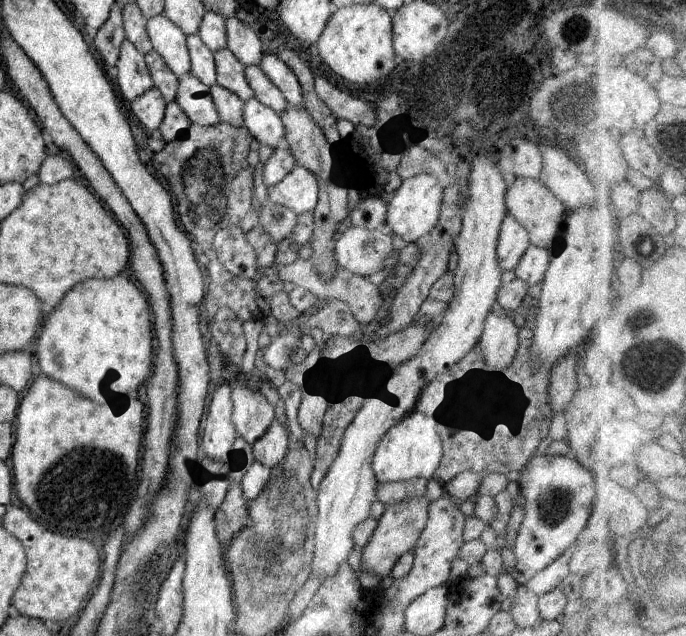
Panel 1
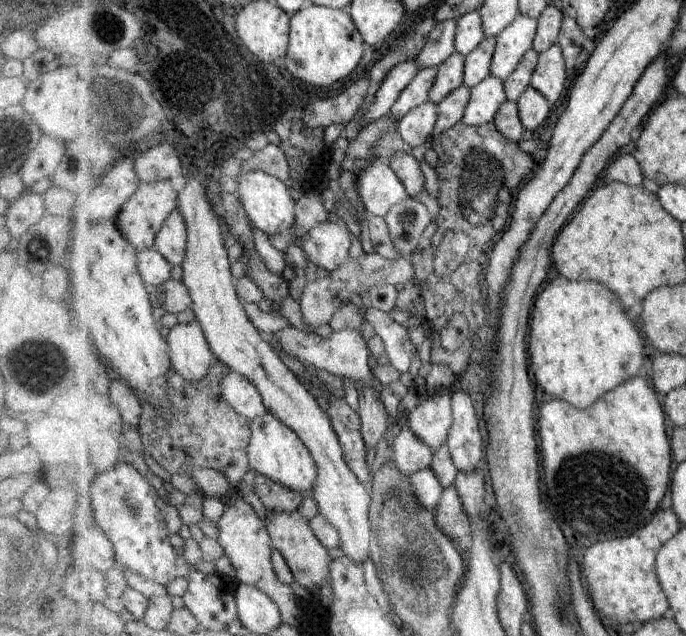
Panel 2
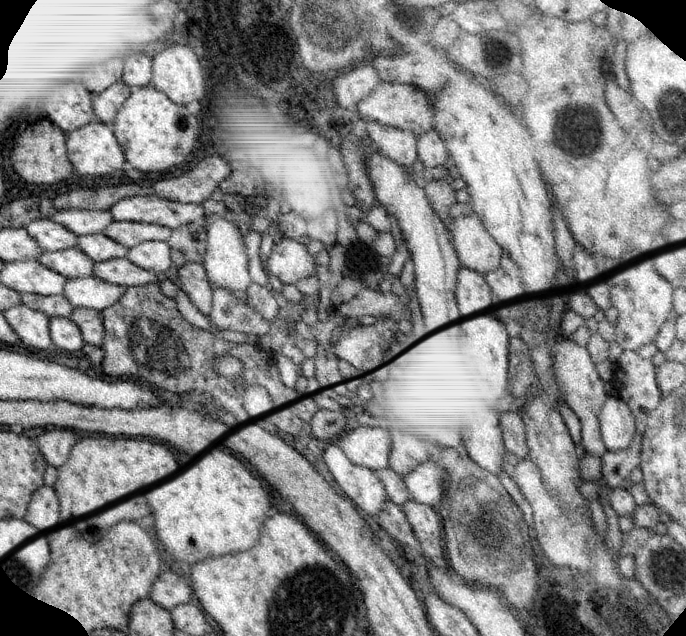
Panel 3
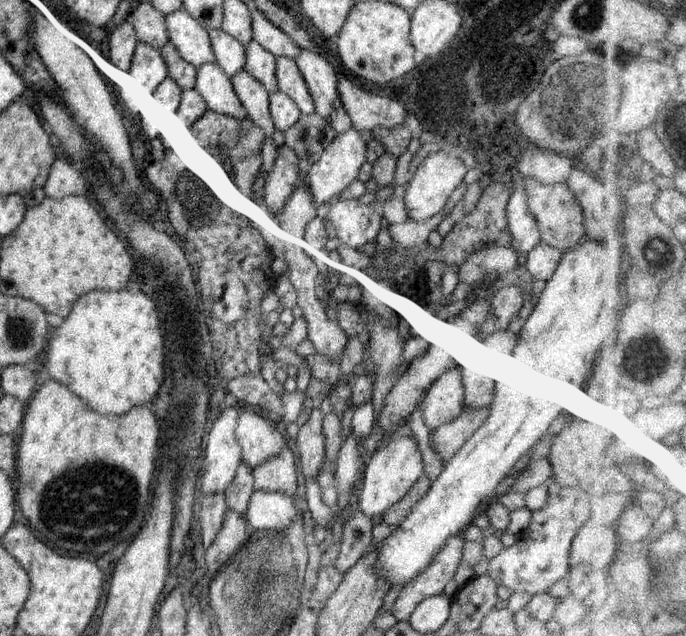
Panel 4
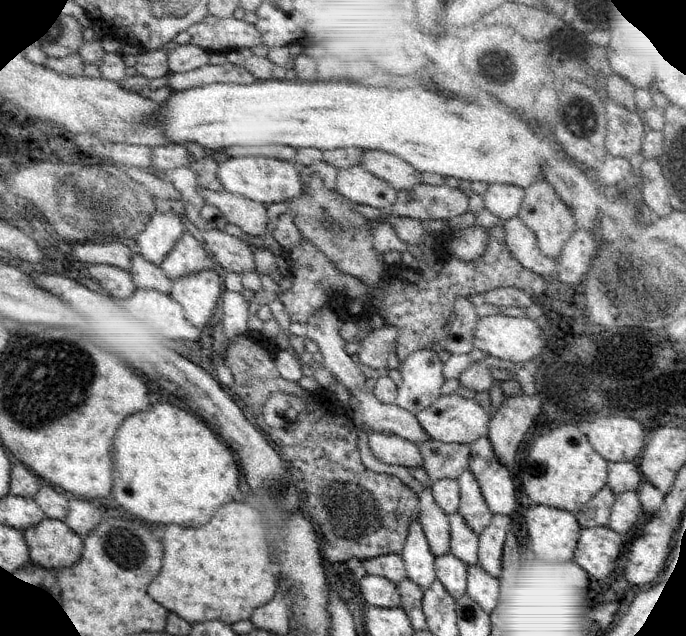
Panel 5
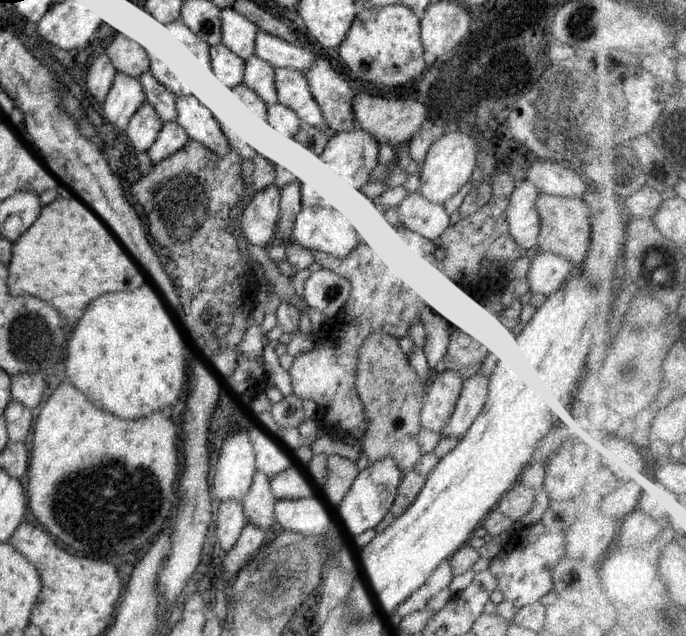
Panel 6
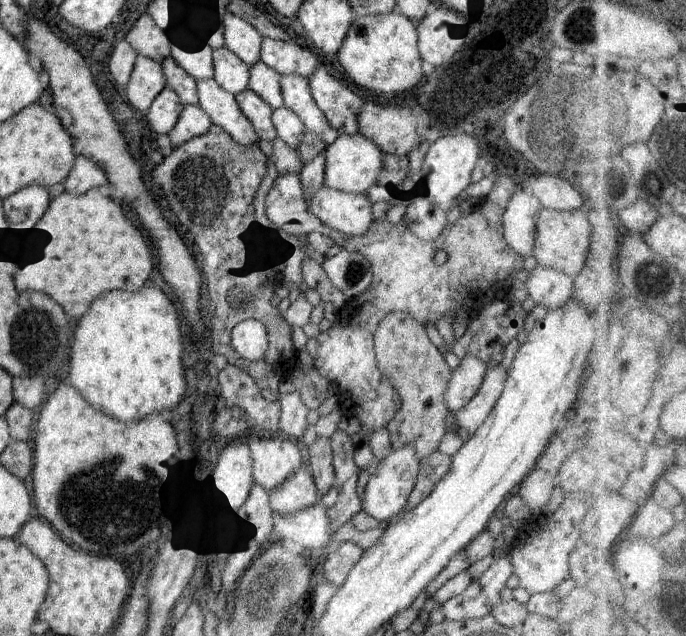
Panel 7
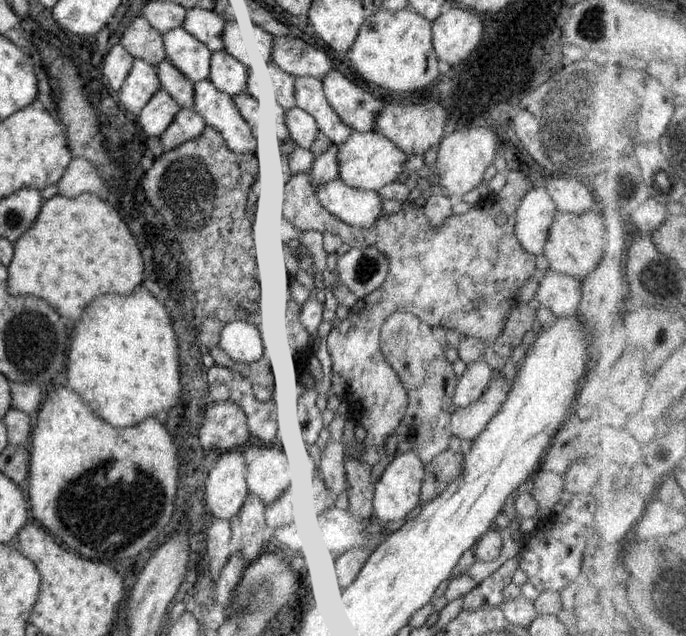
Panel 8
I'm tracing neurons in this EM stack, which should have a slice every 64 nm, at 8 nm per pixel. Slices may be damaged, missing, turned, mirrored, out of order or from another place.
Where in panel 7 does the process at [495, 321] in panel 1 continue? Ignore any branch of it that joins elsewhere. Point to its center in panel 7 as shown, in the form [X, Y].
[472, 417]

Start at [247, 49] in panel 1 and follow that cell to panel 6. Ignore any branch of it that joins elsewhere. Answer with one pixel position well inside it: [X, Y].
[281, 55]

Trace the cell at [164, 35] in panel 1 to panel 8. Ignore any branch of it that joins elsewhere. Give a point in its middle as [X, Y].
[182, 49]

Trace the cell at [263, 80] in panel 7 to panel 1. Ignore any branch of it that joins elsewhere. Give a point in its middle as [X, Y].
[230, 72]

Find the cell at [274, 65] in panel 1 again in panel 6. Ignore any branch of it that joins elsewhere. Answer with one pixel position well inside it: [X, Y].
[336, 96]

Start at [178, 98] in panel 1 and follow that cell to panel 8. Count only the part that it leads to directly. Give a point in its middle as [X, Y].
[219, 110]

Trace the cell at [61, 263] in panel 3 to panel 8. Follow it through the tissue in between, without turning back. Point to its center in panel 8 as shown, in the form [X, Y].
[227, 74]

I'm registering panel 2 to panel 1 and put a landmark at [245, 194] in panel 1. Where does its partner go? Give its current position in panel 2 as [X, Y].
[440, 194]

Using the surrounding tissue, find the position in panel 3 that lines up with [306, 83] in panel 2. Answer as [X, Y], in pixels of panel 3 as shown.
[189, 145]

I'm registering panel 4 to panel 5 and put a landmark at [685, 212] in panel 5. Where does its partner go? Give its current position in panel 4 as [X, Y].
[657, 117]

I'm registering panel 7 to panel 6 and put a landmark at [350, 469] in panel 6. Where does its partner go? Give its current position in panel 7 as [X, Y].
[373, 449]

